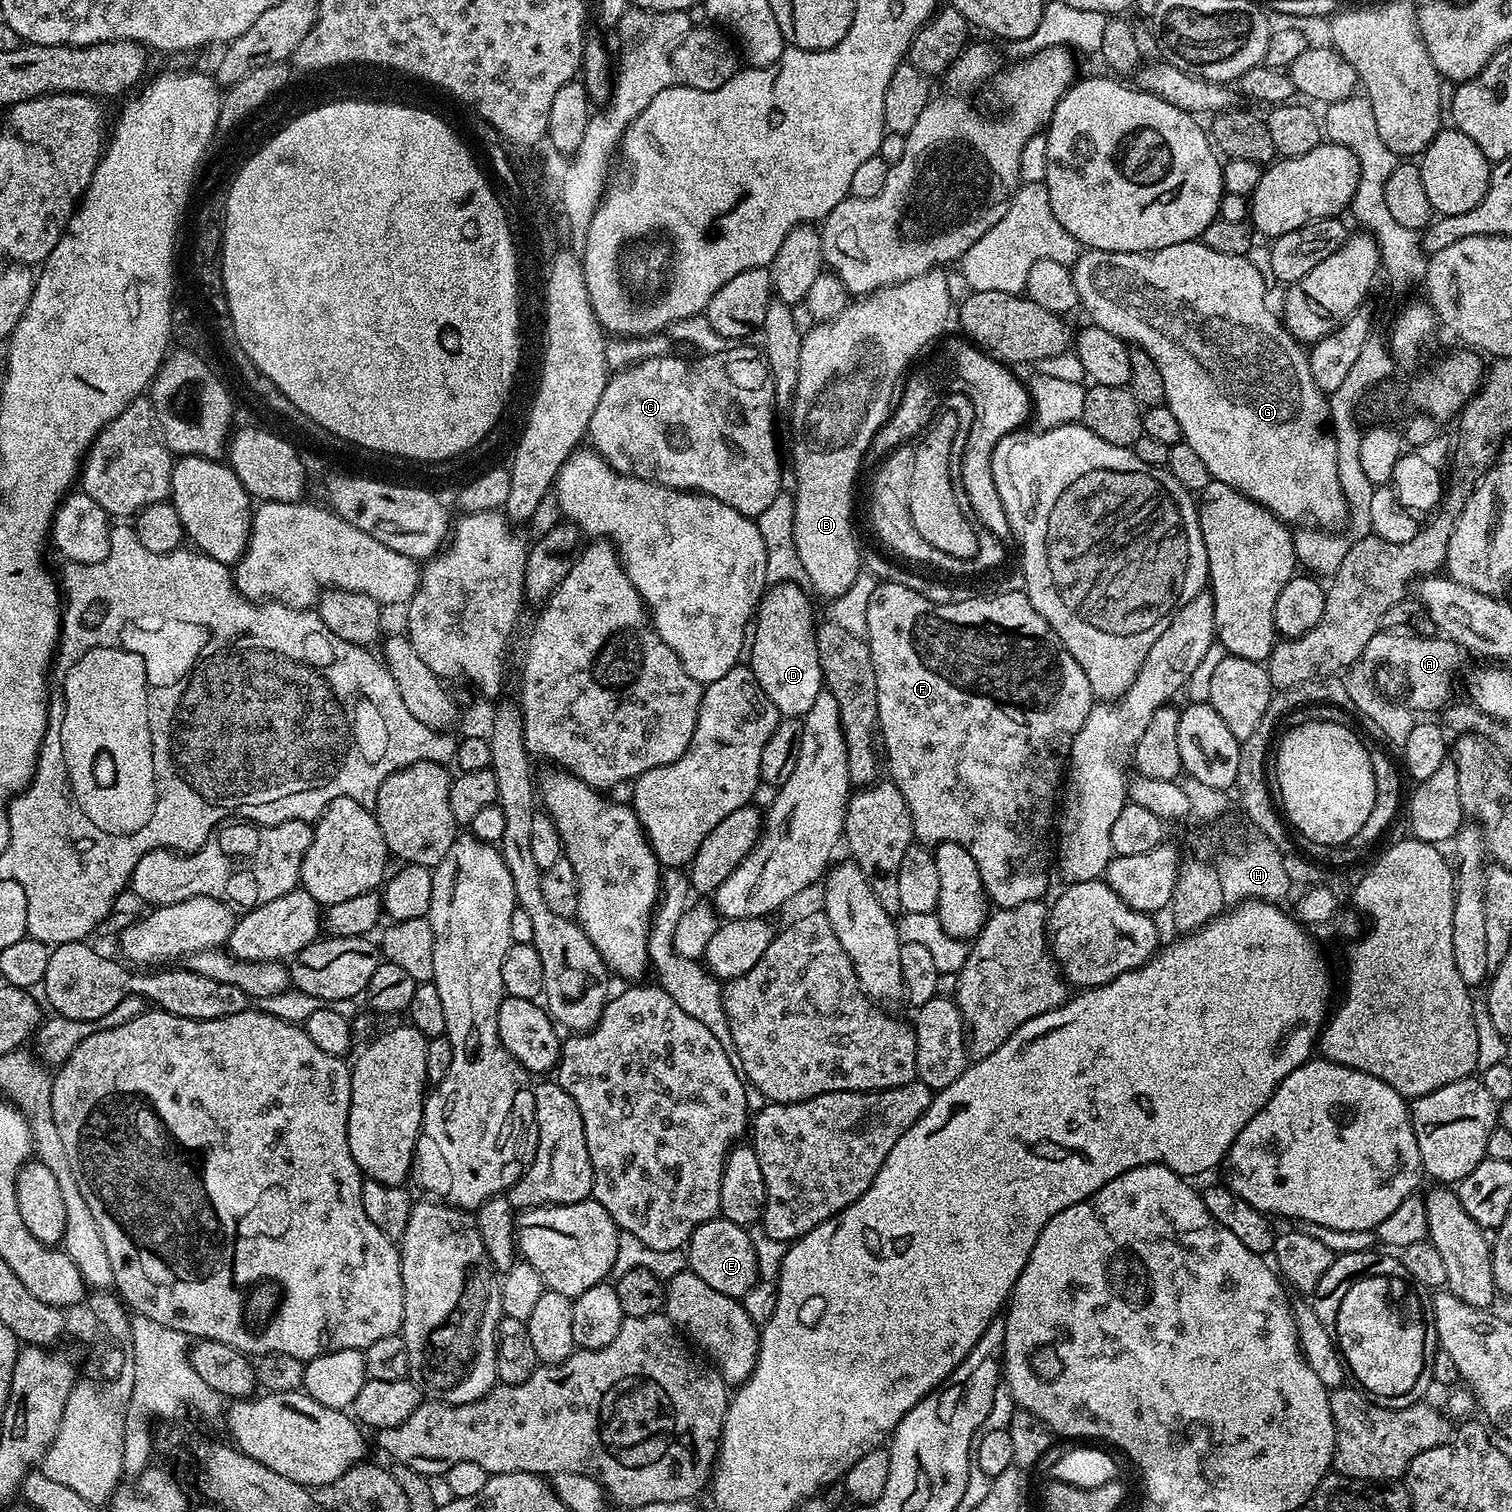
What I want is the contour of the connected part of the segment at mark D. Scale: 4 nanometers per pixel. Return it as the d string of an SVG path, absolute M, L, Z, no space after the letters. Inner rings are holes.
M796 582L787 584L773 584L764 593L760 607L754 613L754 627L750 632L750 667L758 686L774 702L774 706L784 718L803 718L814 706L814 698L825 687L824 675L818 662L818 646L816 645L816 629L818 620L812 617L812 604L806 593Z

